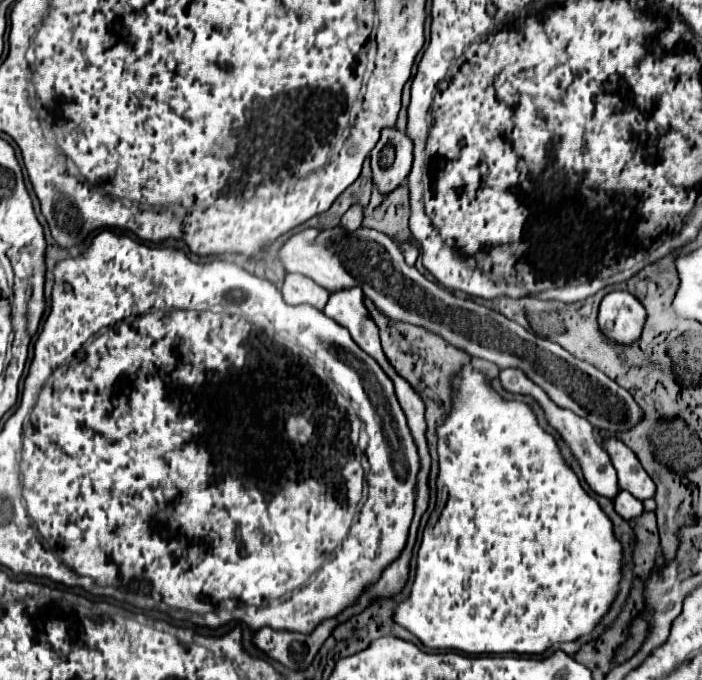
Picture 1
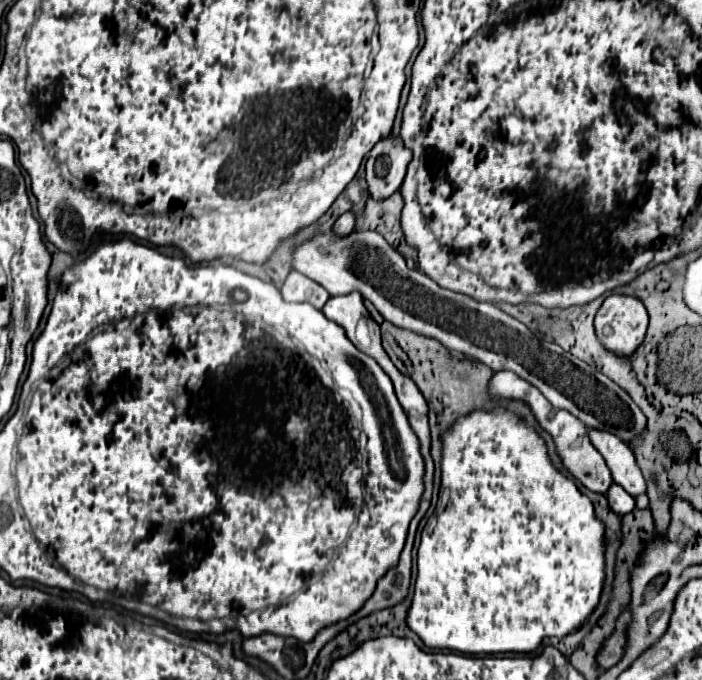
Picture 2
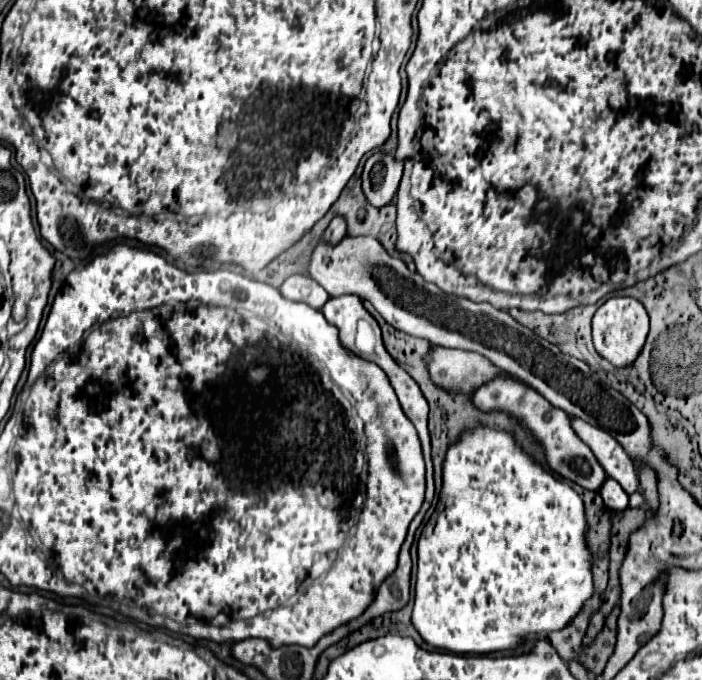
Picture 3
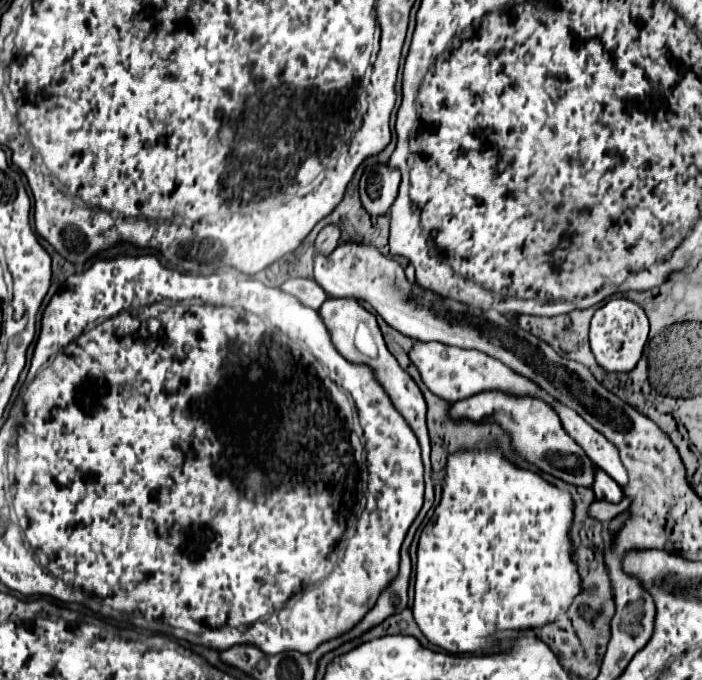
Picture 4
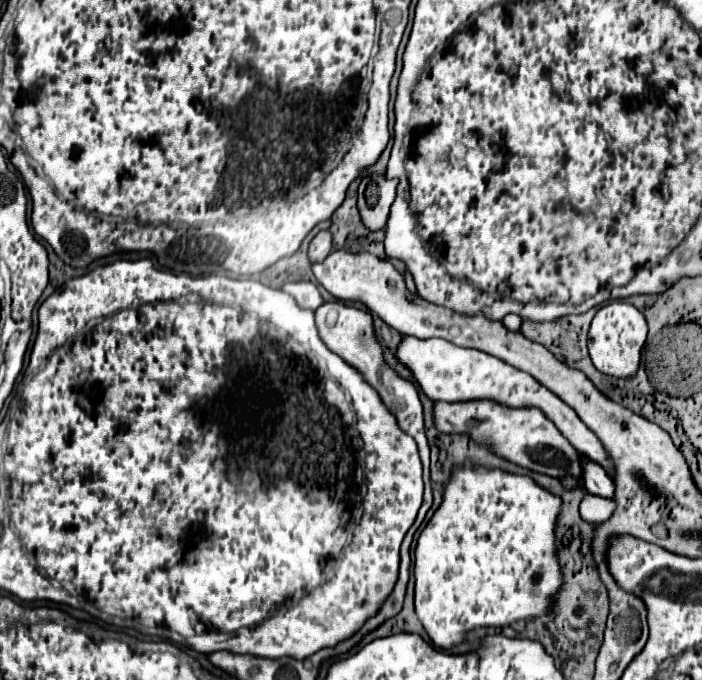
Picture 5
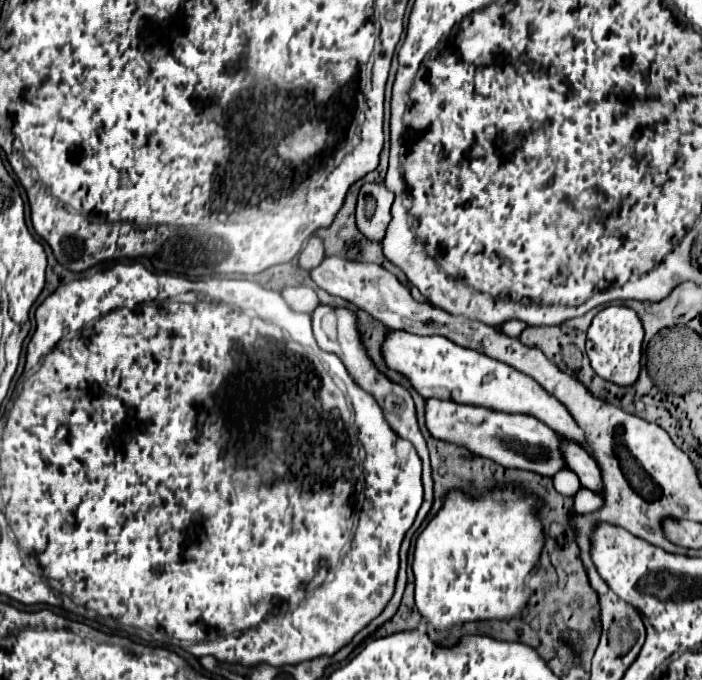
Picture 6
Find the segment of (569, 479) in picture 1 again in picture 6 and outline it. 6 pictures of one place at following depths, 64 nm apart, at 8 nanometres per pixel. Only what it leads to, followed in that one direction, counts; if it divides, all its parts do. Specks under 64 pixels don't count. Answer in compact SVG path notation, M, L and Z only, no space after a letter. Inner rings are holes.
M500 486L500 492L492 496L480 496L480 500L464 500L464 496L448 496L442 510L418 536L414 551L415 605L420 614L436 630L448 630L456 622L474 622L490 618L512 618L524 610L530 592L522 586L522 580L536 566L542 552L542 524L534 512L538 498L524 492L512 492L512 486Z

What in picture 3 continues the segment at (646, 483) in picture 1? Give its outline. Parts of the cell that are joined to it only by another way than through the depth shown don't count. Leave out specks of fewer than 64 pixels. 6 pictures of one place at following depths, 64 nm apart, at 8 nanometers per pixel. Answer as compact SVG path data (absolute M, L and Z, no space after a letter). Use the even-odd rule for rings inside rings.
M576 416L570 418L570 426L572 426L574 434L592 450L592 454L596 456L596 460L600 462L604 472L610 478L614 478L624 488L626 494L640 490L638 472L636 472L632 460L628 460L628 454L624 452L624 448L620 444L616 444L616 440L612 440L612 436L608 436L608 432L594 428L592 424L586 424L584 420L580 420Z

